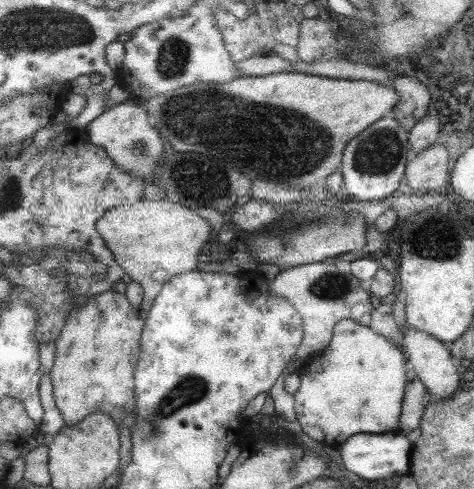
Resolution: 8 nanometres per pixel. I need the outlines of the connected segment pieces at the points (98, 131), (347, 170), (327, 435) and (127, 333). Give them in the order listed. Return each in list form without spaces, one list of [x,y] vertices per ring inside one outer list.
[[[129,102],[105,110],[91,121],[85,130],[88,131],[92,143],[102,146],[119,167],[129,171],[135,178],[145,180],[145,176],[151,176],[163,154],[163,142],[153,126],[147,122],[145,109]]]
[[[381,117],[346,142],[343,149],[341,188],[354,202],[376,202],[400,188],[407,162],[407,132],[393,118]]]
[[[344,319],[334,327],[327,348],[307,360],[293,399],[296,421],[309,438],[337,447],[354,434],[399,430],[406,374],[403,354],[394,343],[368,326]]]
[[[105,292],[84,305],[74,306],[62,334],[57,338],[55,366],[50,372],[54,398],[68,426],[77,426],[92,414],[104,412],[119,423],[119,414],[135,410],[133,370],[139,358],[145,320],[131,306],[126,294]]]

